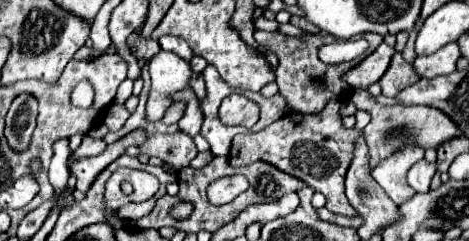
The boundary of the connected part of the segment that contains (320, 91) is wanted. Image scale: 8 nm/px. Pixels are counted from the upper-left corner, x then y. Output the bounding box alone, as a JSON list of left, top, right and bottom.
[255,31,383,113]

